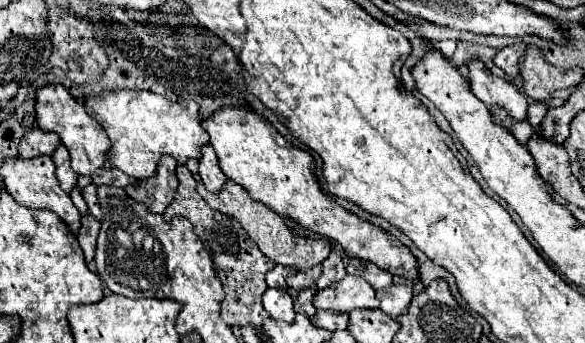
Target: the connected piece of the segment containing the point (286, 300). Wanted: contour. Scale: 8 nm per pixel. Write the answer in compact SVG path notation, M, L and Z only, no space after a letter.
M268 289L262 297L264 309L270 313L272 319L280 321L294 321L294 299L286 289Z

